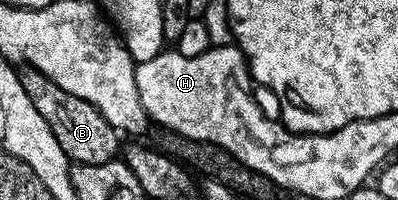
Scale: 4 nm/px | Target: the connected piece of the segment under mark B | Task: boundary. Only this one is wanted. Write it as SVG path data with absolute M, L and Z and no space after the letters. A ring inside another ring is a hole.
M23 67L18 77L24 86L24 94L28 94L40 118L48 122L48 130L52 130L56 142L60 142L60 150L64 150L74 164L103 164L119 155L120 133L111 126L108 118L104 118L104 114L100 114L100 110L96 110L96 106L84 102L84 98L76 98L76 94L68 94L68 90L60 90L52 78L40 74L35 68Z

